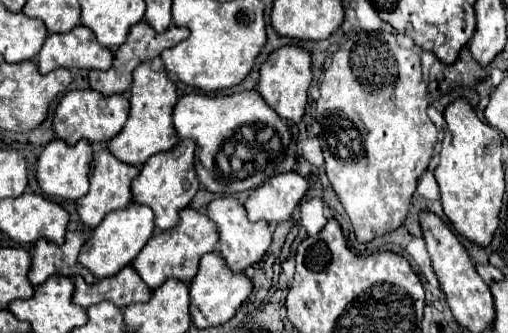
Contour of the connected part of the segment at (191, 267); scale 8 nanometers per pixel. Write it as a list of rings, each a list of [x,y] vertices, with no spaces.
[[[183,208],[181,210],[181,222],[177,228],[167,230],[167,232],[157,232],[137,254],[137,258],[131,262],[133,270],[141,276],[141,280],[151,288],[159,288],[165,284],[169,278],[177,278],[181,282],[191,282],[191,278],[197,274],[199,258],[207,252],[213,252],[217,248],[219,232],[217,226],[205,216],[199,214],[193,208]]]

